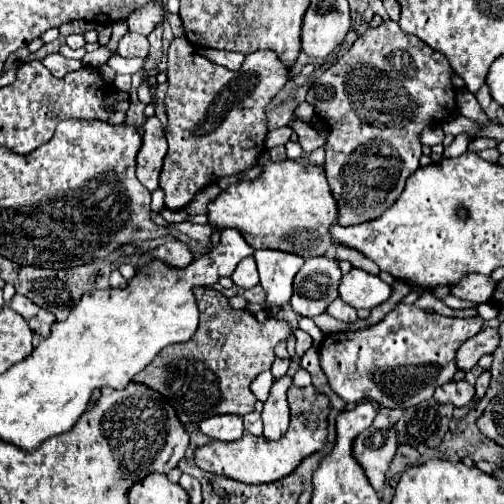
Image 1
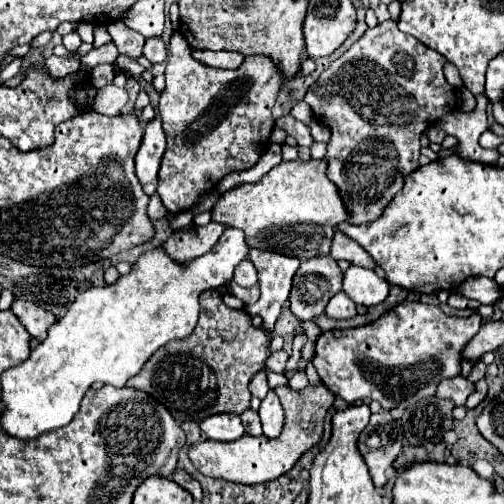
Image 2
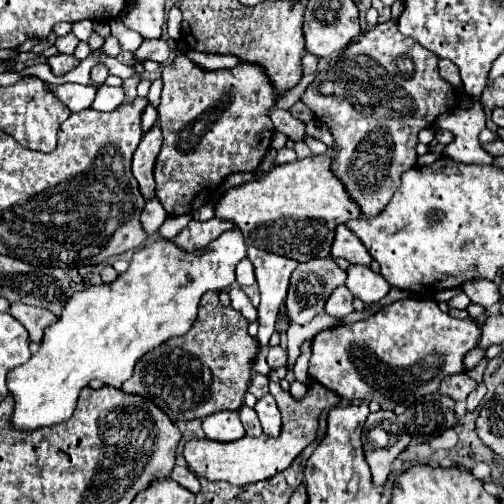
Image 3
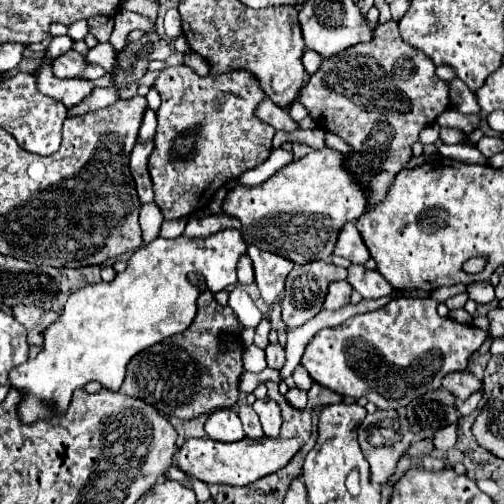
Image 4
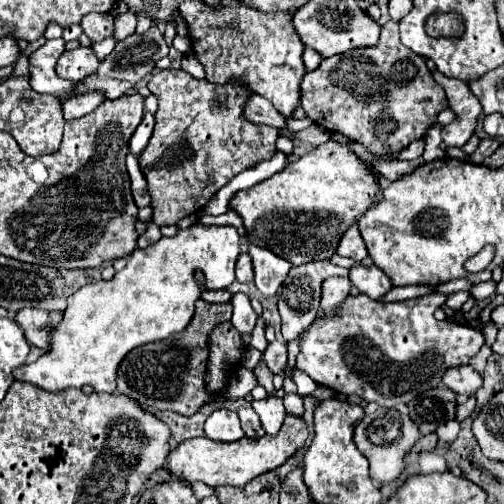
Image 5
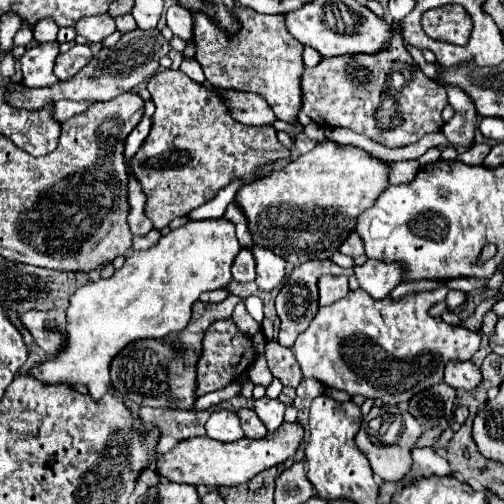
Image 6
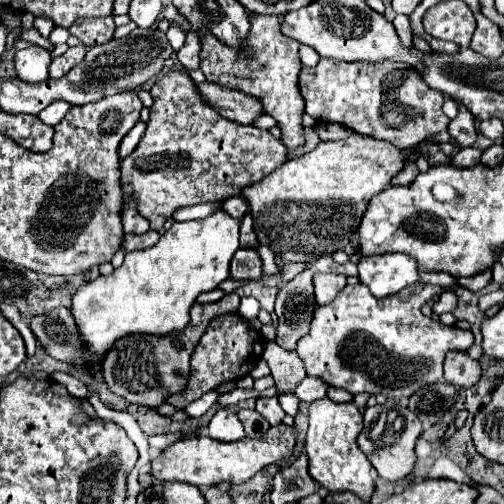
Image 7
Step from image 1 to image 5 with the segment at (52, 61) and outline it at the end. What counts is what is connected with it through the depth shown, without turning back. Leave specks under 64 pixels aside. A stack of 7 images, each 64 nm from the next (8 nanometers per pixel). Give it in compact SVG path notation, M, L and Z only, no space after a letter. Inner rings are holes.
M78 48L70 54L64 52L60 58L58 58L58 64L56 64L56 74L60 78L66 78L66 80L84 80L88 76L92 76L96 70L98 70L98 58L92 54L90 48Z

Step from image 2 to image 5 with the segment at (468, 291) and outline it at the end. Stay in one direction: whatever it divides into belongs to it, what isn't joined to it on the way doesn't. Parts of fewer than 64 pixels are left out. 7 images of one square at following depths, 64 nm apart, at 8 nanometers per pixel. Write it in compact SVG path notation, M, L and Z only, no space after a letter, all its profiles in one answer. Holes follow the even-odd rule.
M488 280L488 282L482 282L482 284L476 284L470 288L470 296L476 298L476 300L486 300L490 296L494 296L494 288L496 288L496 282L494 280Z

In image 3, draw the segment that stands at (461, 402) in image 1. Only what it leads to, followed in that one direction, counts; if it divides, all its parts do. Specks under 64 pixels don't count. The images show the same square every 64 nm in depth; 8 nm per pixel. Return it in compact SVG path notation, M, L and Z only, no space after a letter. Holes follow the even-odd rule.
M456 374L456 376L448 376L442 384L440 384L440 394L442 396L450 396L452 400L460 402L460 400L466 400L468 394L476 388L476 382L466 374Z

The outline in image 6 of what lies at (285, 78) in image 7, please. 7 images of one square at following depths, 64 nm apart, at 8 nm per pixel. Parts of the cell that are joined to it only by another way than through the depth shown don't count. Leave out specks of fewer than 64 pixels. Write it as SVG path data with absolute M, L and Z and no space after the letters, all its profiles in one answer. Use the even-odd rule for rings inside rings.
M234 6L232 16L240 22L240 30L236 34L224 32L224 28L218 26L204 12L190 10L190 16L194 22L192 36L192 42L196 46L194 58L200 62L210 86L224 90L256 92L272 106L278 120L296 122L302 104L300 76L304 72L302 62L304 46L292 34L288 34L286 16L280 14L266 16L254 12L252 8Z

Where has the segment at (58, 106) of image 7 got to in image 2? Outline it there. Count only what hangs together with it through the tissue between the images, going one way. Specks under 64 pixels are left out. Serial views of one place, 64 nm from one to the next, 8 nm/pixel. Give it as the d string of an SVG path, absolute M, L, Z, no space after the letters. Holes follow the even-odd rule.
M110 84L108 88L100 88L94 100L94 110L100 114L108 114L108 116L116 116L122 112L122 108L128 102L128 92L124 88L118 88L114 84Z

